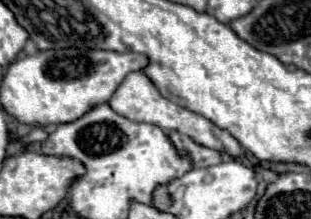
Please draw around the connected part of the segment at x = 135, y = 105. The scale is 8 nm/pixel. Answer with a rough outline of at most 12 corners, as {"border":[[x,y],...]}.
{"border":[[139,71],[107,103],[115,113],[243,155],[229,131],[161,97]]}

